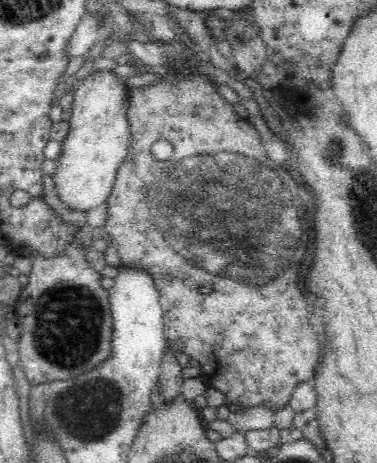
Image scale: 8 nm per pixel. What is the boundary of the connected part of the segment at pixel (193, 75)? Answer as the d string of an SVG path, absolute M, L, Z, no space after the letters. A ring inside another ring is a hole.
M185 31L183 33L184 36L176 36L168 41L156 39L150 42L156 44L160 49L159 53L166 58L162 65L148 68L149 73L158 73L160 77L149 85L128 88L128 109L126 109L128 119L126 120L128 120L128 128L130 128L130 146L127 150L127 157L118 168L116 182L106 201L108 218L102 225L103 233L106 239L116 241L120 256L117 267L140 268L153 278L156 290L160 293L159 302L163 311L164 335L173 349L186 353L200 363L198 375L204 379L205 387L221 391L225 395L224 405L232 411L264 406L277 412L289 404L290 397L292 397L298 383L308 381L308 377L314 377L314 371L316 371L320 357L322 357L320 335L314 331L314 327L308 319L308 315L310 315L310 311L306 309L308 297L302 291L302 279L300 279L300 265L304 265L304 261L306 261L306 247L308 247L308 241L312 237L310 235L312 229L310 229L310 221L300 219L300 213L304 213L304 197L300 197L300 185L296 185L296 181L290 179L292 177L290 167L282 167L270 159L262 141L260 141L258 130L234 110L234 105L224 99L224 96L218 91L218 85L228 85L234 88L243 99L257 102L254 92L242 81L236 80L226 72L216 68L210 60L199 59L189 38L185 36ZM160 139L166 139L174 146L174 153L167 161L157 161L151 153L152 145ZM202 283L212 283L216 287L216 291L210 295L202 295L198 291L198 287Z

